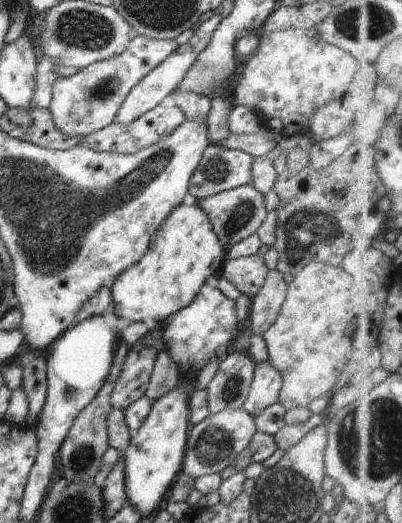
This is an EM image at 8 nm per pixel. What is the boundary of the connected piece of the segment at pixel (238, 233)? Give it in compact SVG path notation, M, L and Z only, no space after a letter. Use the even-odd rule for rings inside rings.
M241 185L216 195L208 196L197 202L201 210L209 217L214 233L227 250L248 236L255 235L261 223L266 219L268 210L264 205L264 195L257 192L253 185Z

